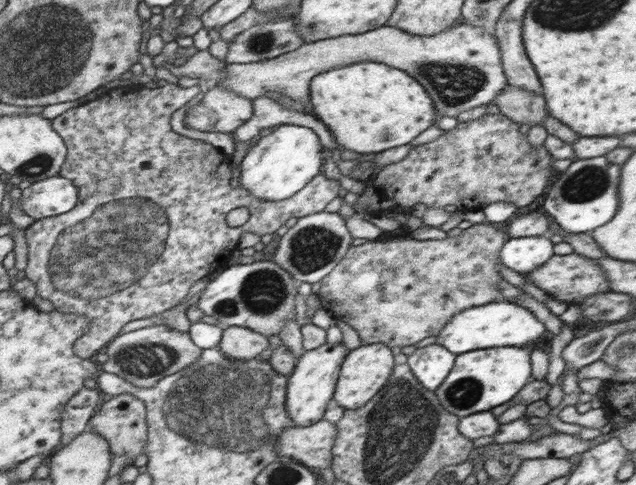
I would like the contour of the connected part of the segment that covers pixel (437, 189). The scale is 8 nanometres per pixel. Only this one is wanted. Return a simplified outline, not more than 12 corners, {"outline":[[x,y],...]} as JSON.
{"outline":[[501,114],[457,122],[365,183],[358,214],[521,208],[555,174]]}

